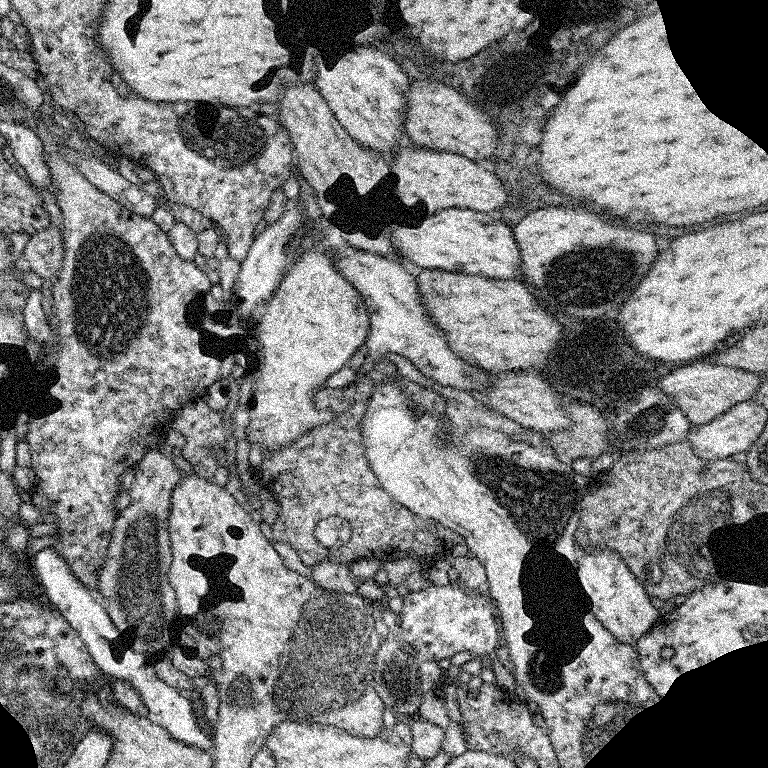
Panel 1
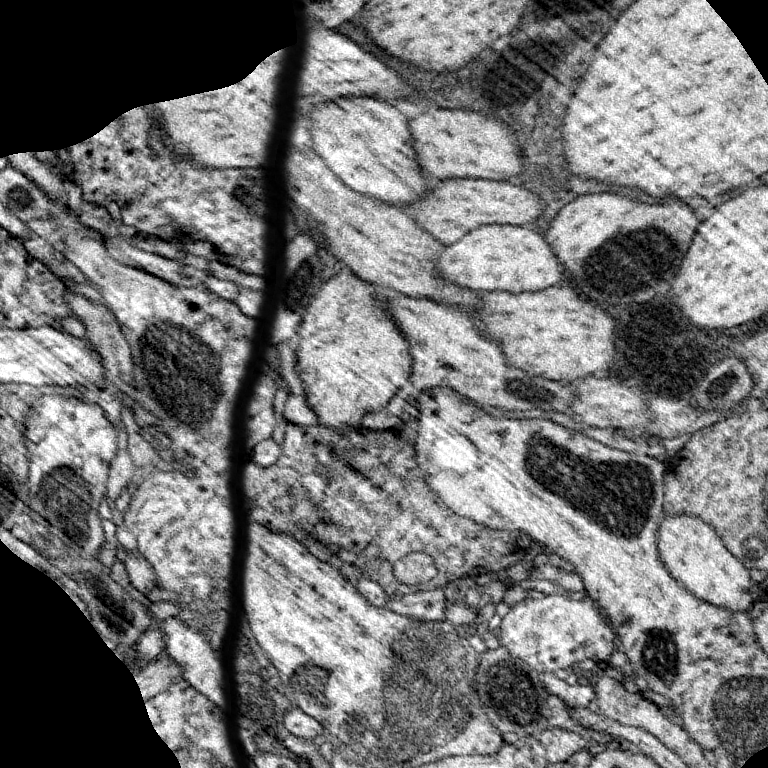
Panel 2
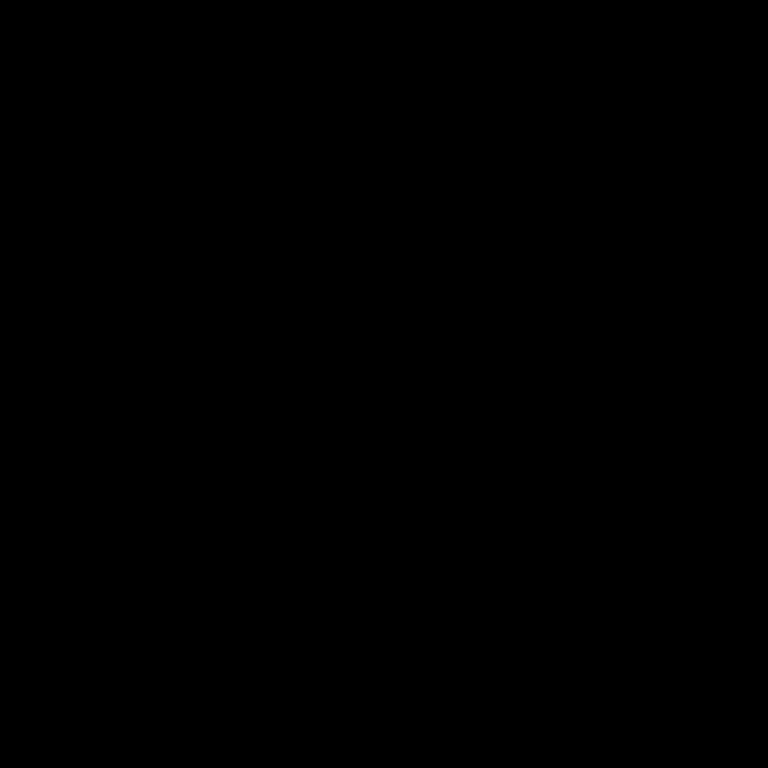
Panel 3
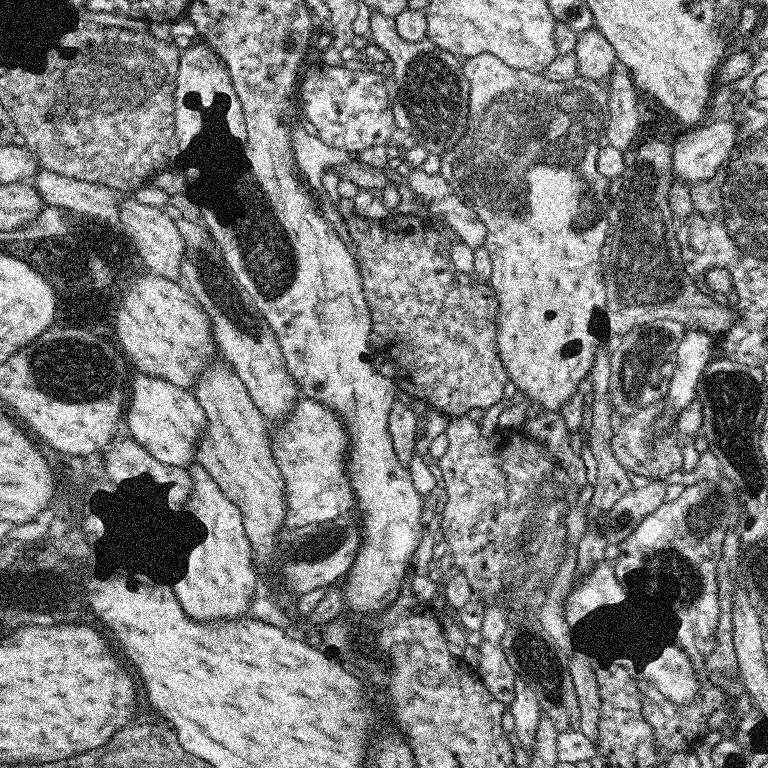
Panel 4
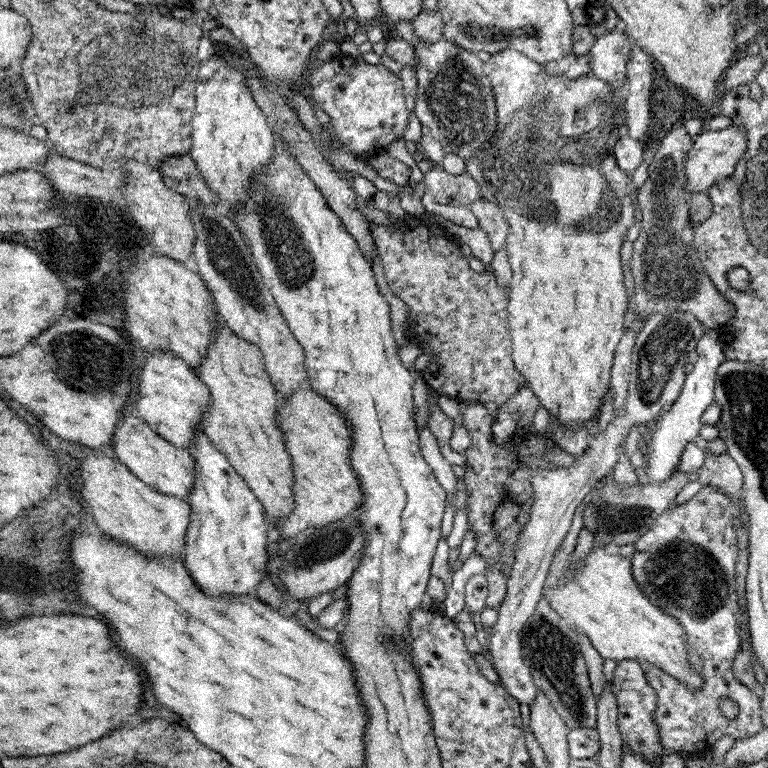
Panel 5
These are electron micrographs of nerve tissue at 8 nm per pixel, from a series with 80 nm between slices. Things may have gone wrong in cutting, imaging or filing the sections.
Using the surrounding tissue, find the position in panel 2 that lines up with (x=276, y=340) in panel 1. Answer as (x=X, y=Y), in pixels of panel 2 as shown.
(x=309, y=390)

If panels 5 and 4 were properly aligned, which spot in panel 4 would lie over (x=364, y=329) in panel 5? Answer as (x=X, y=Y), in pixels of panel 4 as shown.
(x=343, y=335)

